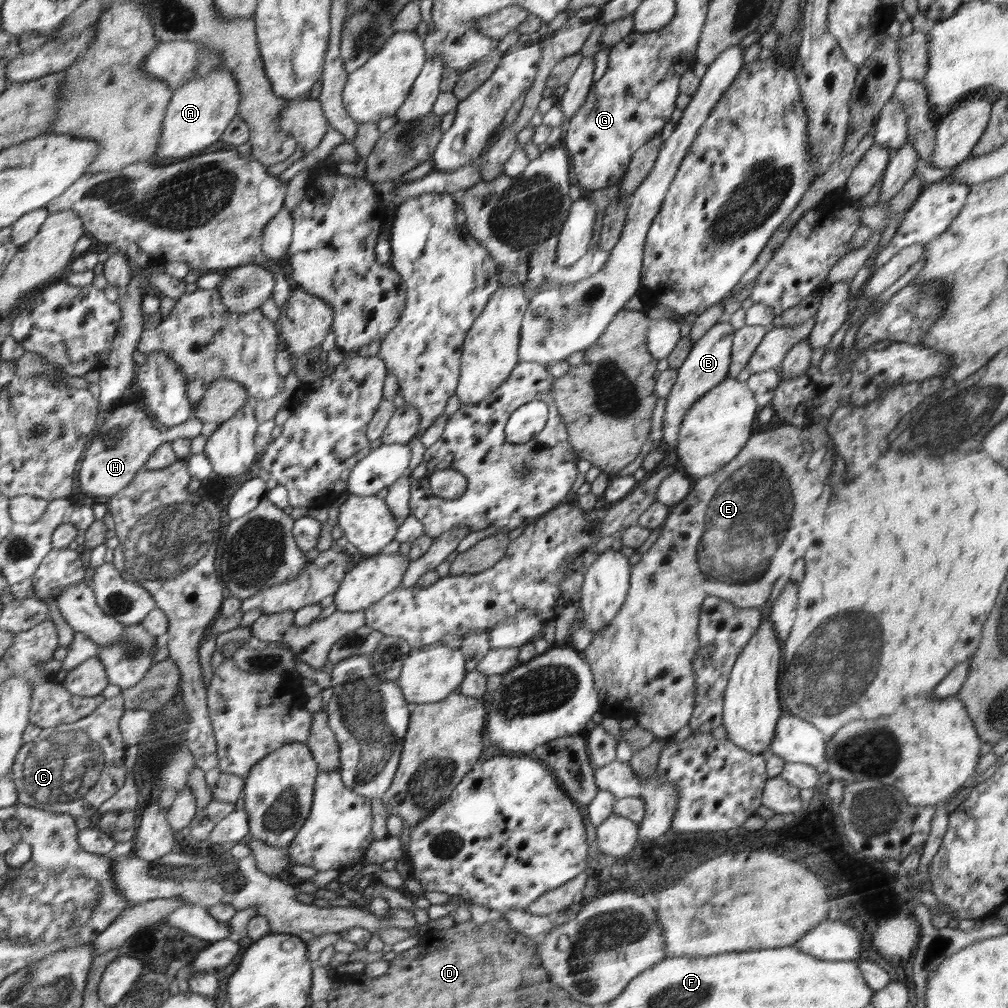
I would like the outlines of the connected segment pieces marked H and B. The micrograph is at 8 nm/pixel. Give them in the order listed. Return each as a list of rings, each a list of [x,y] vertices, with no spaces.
[[[122,402],[106,422],[97,428],[97,435],[91,441],[79,473],[80,489],[84,494],[103,500],[116,496],[135,480],[140,469],[144,468],[150,455],[163,442],[172,442],[178,437],[191,438],[200,435],[204,422],[194,415],[180,427],[166,428],[164,434],[154,434],[158,428],[150,424],[150,418],[136,408],[136,404]]]
[[[723,317],[714,326],[710,327],[708,333],[696,344],[692,345],[688,356],[677,368],[678,374],[676,382],[671,388],[670,394],[665,399],[665,413],[663,416],[663,440],[674,448],[678,445],[679,430],[682,428],[683,418],[687,410],[704,396],[708,390],[720,384],[726,377],[730,376],[731,353],[734,349],[732,338],[735,338],[734,328],[728,317]]]

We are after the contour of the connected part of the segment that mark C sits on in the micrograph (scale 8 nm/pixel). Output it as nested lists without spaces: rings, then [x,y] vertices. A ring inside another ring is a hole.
[[[121,694],[116,698],[107,699],[90,716],[75,723],[44,729],[37,739],[24,745],[11,776],[17,784],[20,803],[47,811],[73,814],[74,817],[91,818],[95,809],[100,808],[106,800],[110,800],[118,794],[118,790],[124,788],[128,778],[128,768],[124,767],[128,744],[121,729],[127,709],[125,696]]]

